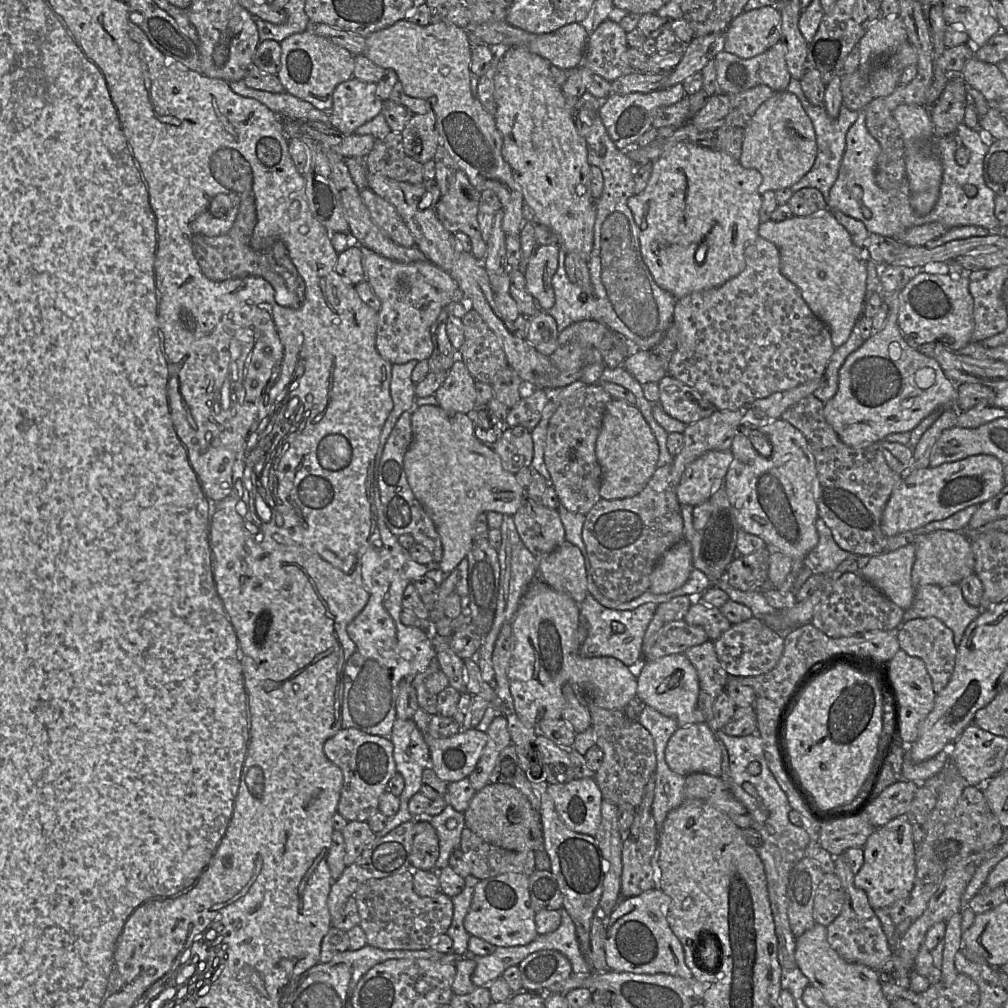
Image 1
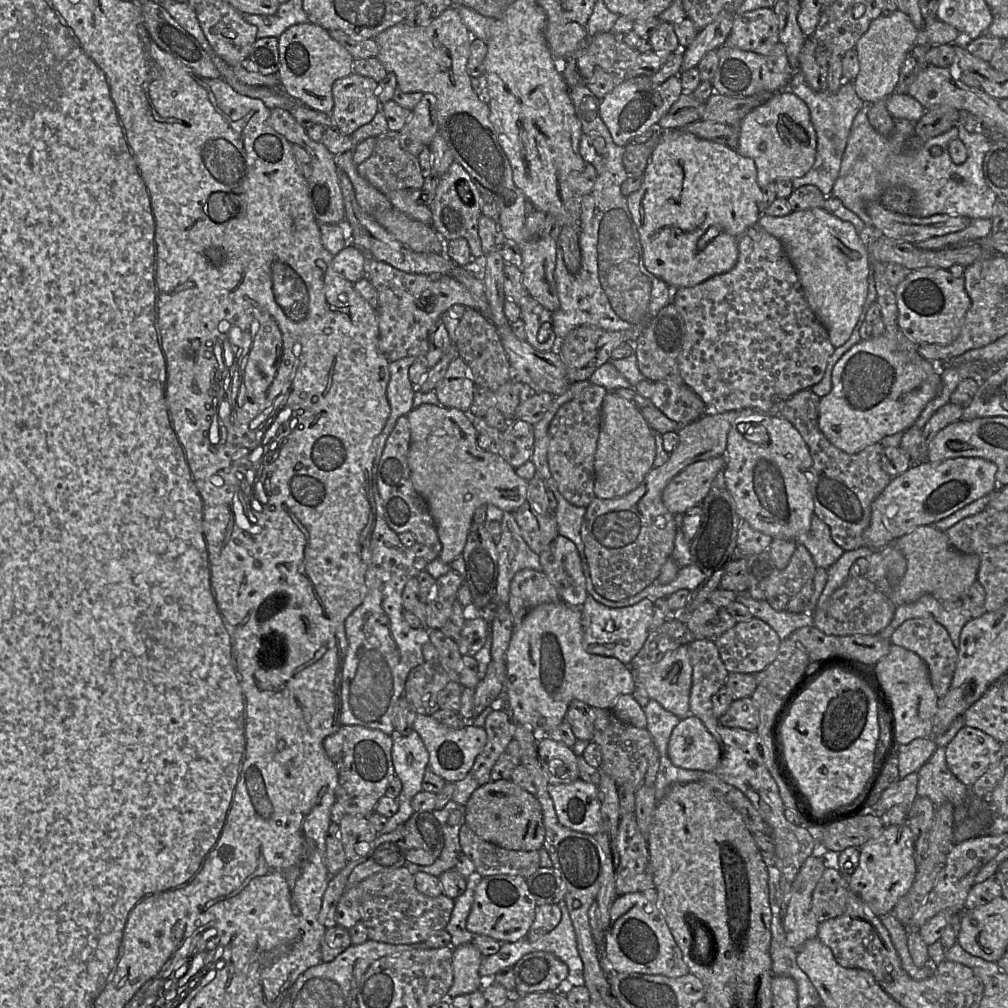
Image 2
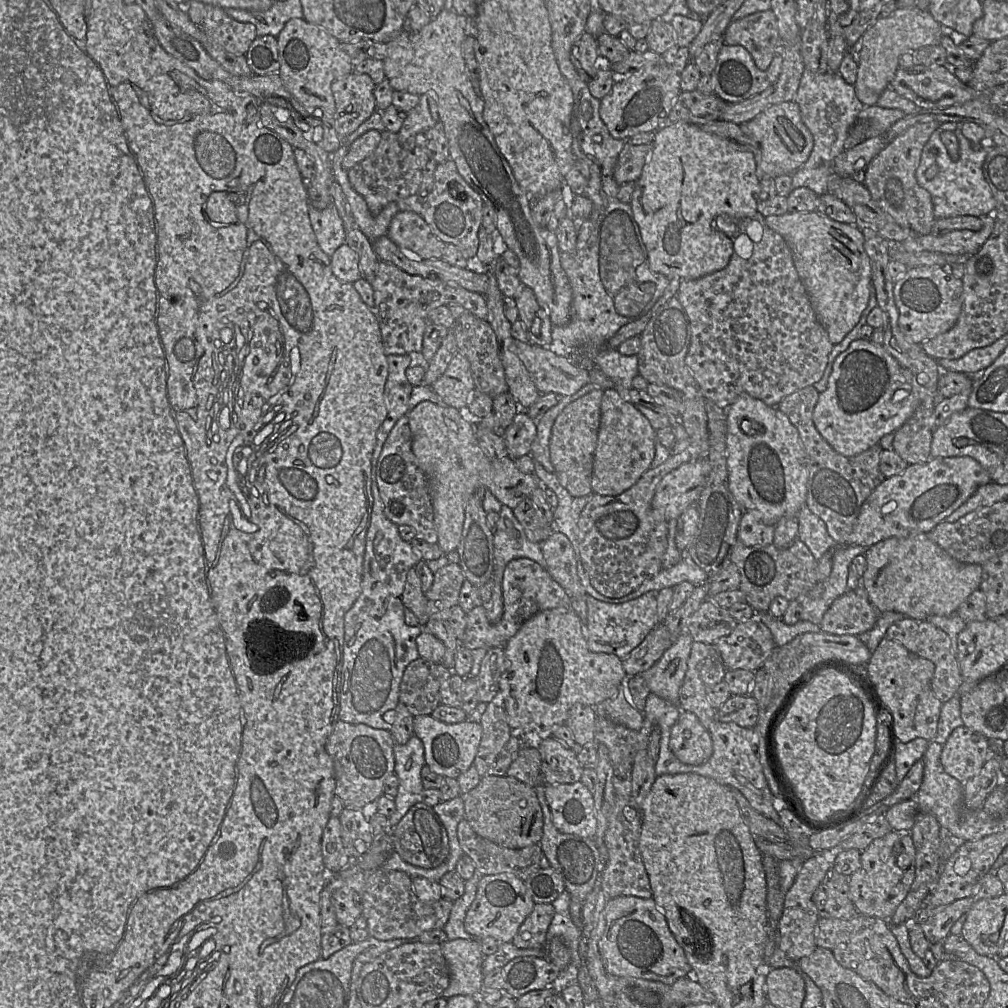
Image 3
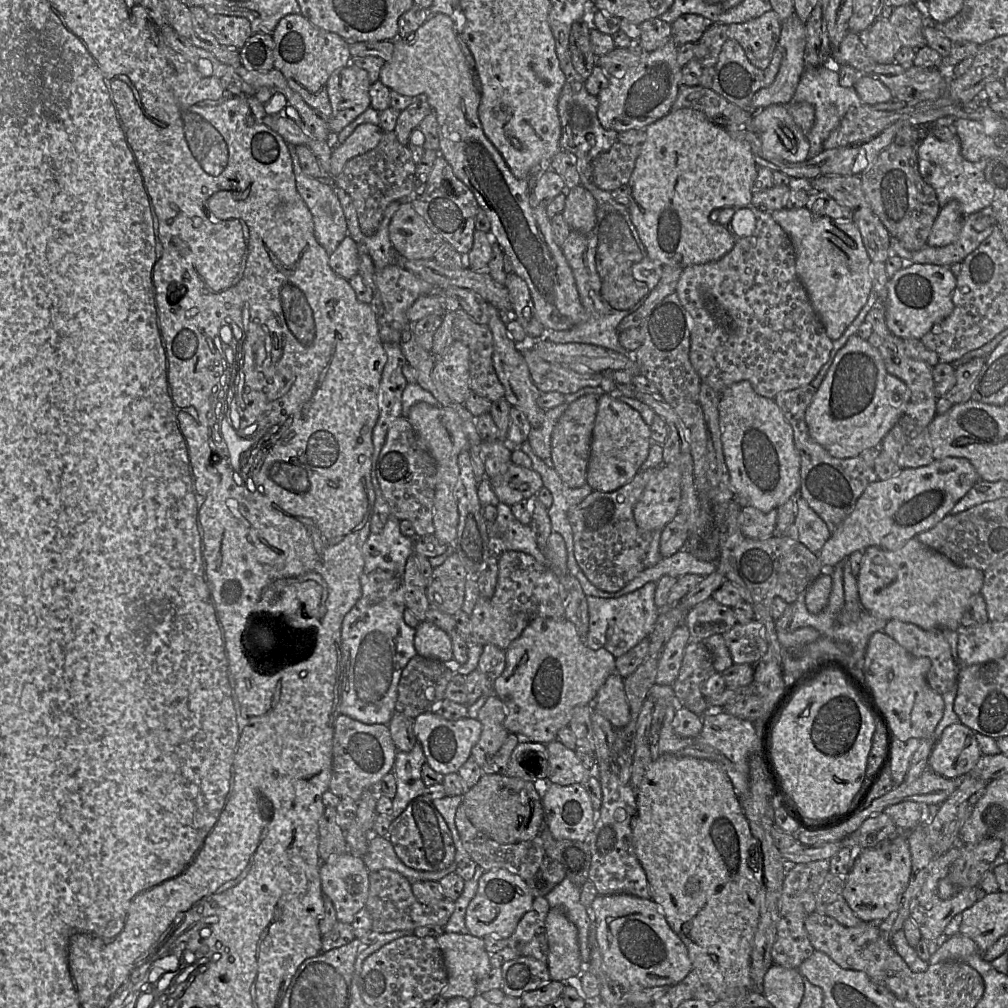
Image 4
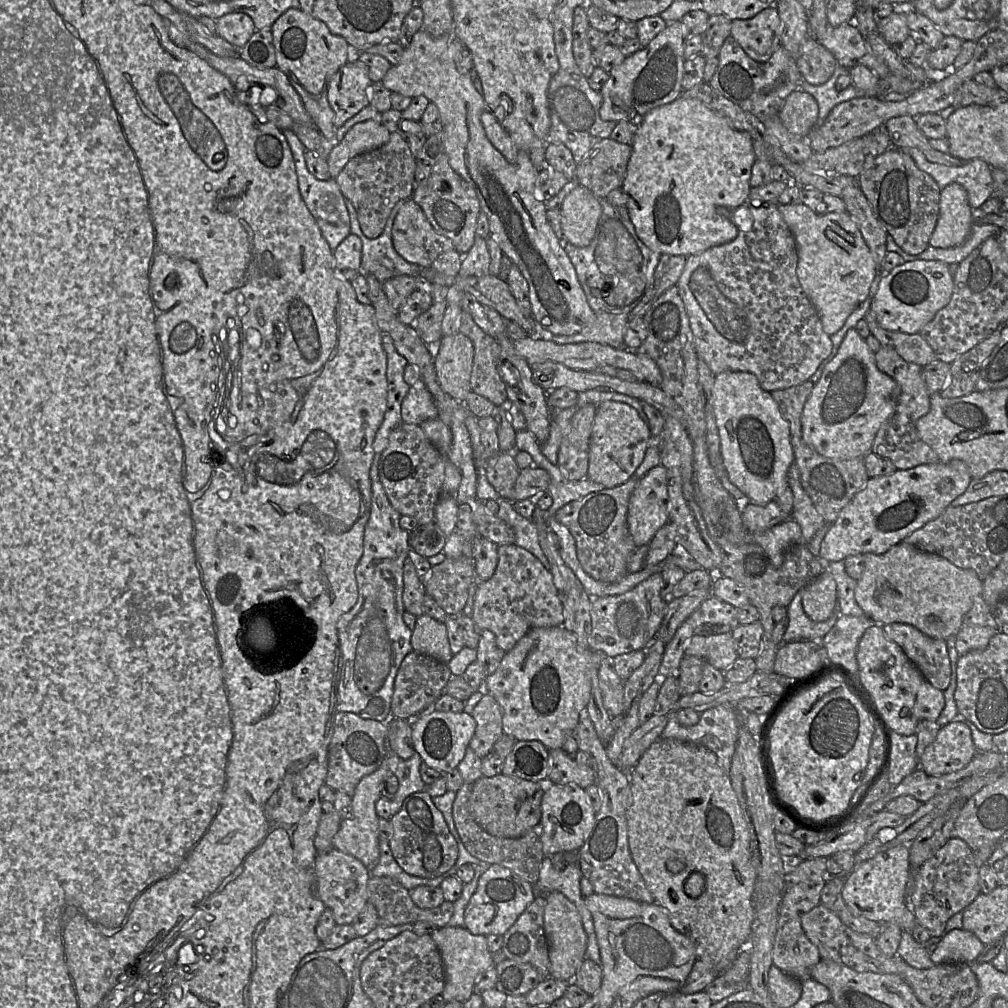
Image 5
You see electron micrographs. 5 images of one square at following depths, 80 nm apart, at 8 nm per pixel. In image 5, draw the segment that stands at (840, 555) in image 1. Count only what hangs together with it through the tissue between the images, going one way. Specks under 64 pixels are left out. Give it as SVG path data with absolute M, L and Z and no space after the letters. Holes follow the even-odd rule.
M794 462L788 470L788 484L794 496L791 518L795 520L802 531L803 542L809 542L825 524L812 500L801 484L800 471Z

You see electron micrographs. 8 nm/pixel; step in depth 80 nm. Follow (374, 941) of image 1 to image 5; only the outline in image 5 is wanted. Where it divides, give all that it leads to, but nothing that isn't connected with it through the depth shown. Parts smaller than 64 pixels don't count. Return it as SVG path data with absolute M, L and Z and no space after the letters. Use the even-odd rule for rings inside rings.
M370 876L368 902L375 906L381 926L430 922L441 928L448 925L454 913L454 903L446 900L435 908L419 908L411 899L410 891L390 877Z

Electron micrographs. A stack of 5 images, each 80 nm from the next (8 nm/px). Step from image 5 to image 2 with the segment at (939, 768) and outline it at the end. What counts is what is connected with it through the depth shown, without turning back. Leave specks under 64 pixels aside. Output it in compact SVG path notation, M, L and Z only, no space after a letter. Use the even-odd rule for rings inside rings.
M963 726L945 747L951 773L971 788L993 763L1001 743L981 730Z

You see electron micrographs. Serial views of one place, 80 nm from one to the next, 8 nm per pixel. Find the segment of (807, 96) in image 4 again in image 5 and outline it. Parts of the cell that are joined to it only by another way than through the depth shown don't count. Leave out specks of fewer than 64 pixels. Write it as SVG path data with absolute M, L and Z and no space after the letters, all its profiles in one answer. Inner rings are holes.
M837 65L830 78L820 85L812 85L803 79L803 86L798 91L807 92L816 100L818 105L817 123L824 122L836 105L858 97L858 91L852 84L841 91L835 88L837 78L847 70L847 68Z

